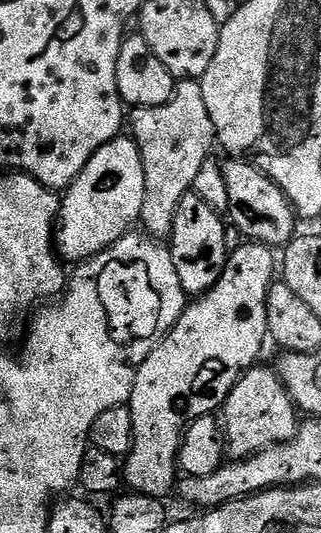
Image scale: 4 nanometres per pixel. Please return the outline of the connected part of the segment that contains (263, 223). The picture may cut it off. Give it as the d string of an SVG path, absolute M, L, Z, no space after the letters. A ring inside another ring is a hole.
M231 159L228 162L223 165L223 174L225 187L229 187L229 207L226 216L230 224L236 225L248 242L286 247L291 238L296 236L297 214L287 196L281 191L281 187L277 187L277 183L270 181L250 161Z

